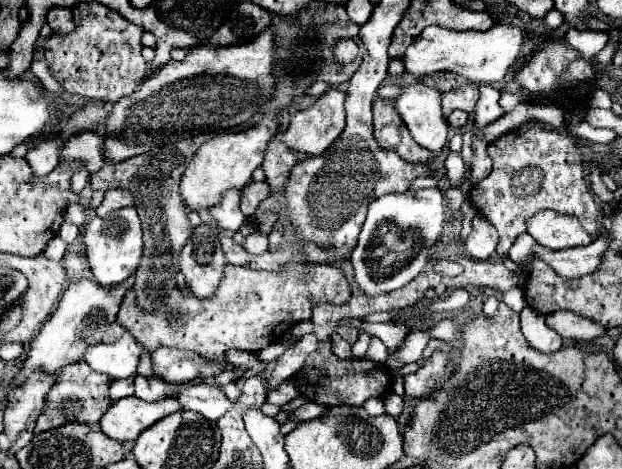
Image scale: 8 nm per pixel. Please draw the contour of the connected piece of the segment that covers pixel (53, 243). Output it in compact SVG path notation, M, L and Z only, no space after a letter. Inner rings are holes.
M55 236L47 244L43 254L51 260L60 261L65 255L67 249L67 244L58 236Z

